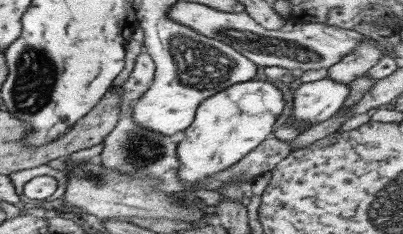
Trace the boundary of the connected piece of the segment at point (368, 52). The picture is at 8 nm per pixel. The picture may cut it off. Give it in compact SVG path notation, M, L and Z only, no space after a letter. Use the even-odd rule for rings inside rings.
M368 39L362 40L355 52L343 55L339 61L328 67L325 77L337 83L351 83L376 65L381 57L383 57L381 52Z

